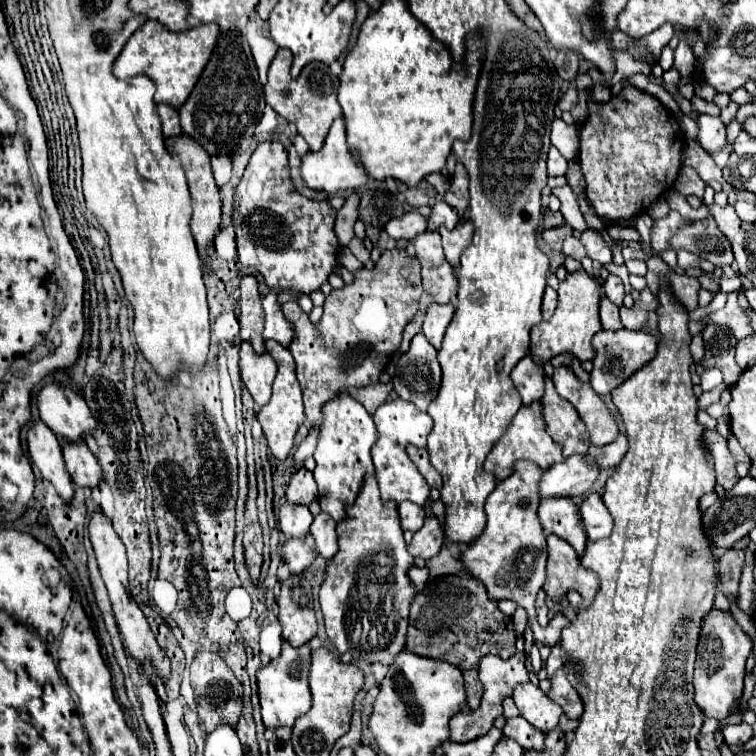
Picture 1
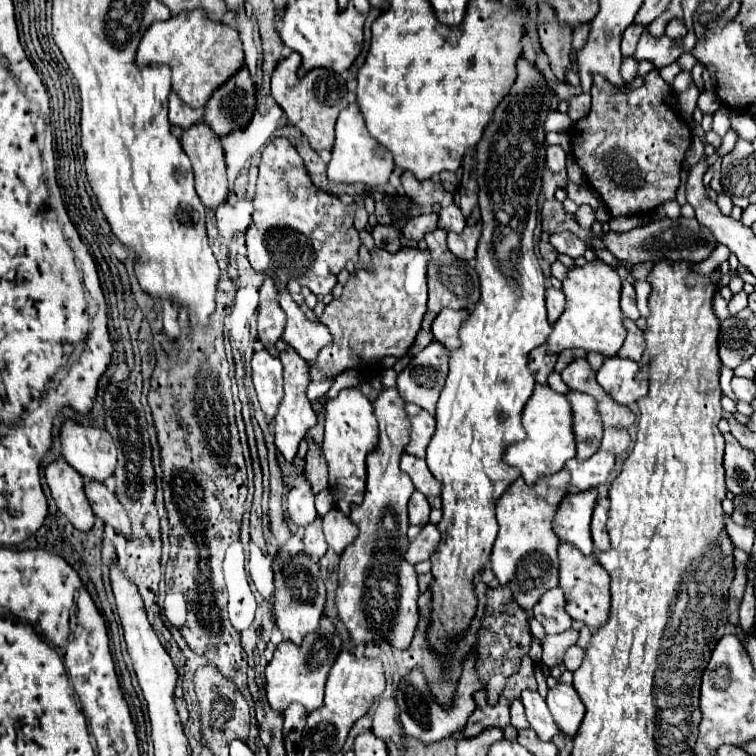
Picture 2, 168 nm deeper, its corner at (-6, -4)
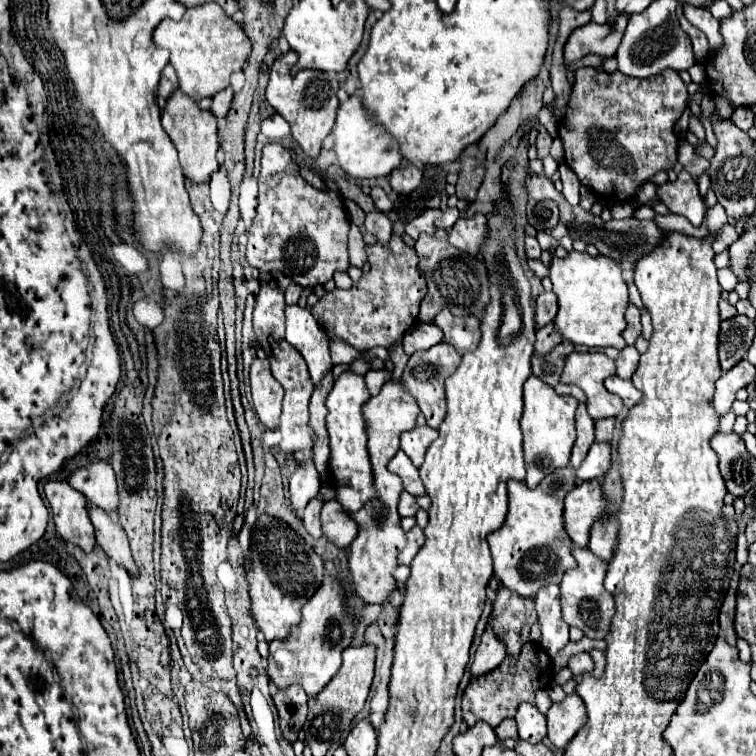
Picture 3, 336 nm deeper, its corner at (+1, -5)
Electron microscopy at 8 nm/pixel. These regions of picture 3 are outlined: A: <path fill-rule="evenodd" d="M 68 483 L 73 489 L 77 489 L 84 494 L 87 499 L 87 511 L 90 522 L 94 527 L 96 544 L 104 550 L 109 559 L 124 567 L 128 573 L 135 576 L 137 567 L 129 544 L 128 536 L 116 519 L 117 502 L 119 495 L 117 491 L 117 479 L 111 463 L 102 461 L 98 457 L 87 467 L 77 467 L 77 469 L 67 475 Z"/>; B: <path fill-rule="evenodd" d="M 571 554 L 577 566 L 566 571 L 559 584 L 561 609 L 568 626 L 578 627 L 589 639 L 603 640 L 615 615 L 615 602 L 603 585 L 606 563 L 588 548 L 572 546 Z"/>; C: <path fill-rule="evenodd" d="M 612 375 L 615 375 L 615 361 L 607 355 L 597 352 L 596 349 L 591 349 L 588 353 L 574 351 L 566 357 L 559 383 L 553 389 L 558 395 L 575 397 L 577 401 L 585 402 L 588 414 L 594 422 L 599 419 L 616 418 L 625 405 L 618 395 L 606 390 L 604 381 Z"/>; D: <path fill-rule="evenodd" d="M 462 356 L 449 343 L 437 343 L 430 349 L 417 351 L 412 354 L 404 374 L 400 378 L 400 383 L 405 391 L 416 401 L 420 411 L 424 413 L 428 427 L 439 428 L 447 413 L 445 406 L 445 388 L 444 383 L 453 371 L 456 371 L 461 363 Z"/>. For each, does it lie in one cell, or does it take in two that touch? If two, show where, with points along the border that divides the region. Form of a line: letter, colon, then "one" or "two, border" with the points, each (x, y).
A: two, border (87, 504), (91, 503), (100, 506), (107, 512), (115, 515)
B: one
C: two, border (559, 382), (575, 384), (584, 393), (585, 401)
D: one

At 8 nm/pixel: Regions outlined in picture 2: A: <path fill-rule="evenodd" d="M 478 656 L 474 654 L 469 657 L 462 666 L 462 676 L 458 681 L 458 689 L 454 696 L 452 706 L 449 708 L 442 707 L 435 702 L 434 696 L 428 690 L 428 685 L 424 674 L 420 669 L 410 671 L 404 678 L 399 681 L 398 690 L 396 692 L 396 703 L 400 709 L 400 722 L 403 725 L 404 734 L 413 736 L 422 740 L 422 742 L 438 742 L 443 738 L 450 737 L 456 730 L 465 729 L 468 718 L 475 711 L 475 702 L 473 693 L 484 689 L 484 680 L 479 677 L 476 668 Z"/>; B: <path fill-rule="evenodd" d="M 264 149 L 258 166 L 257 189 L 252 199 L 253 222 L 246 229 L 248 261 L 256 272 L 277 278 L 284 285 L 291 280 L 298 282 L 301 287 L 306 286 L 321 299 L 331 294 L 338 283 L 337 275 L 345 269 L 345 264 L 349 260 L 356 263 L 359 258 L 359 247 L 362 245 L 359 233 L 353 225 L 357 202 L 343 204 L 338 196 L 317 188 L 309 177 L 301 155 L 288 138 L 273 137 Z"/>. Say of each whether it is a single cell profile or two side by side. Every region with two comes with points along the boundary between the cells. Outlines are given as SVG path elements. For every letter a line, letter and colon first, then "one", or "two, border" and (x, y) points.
A: one
B: one

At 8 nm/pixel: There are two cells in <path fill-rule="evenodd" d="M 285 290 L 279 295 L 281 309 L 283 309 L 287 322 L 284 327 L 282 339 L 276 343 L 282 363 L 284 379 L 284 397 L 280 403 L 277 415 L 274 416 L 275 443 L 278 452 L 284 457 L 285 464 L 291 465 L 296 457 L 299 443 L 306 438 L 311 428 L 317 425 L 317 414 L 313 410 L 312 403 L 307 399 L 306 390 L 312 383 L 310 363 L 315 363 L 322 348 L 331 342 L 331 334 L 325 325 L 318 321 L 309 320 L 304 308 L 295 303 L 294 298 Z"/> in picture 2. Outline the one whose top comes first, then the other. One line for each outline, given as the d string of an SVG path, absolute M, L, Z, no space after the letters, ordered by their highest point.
M285 290L279 295L281 309L287 317L281 340L293 347L307 363L315 363L320 350L331 342L331 334L322 322L309 320L304 308L291 297Z
M280 340L276 343L279 355L282 363L283 379L284 379L284 397L280 403L277 415L274 416L275 443L278 452L284 457L285 464L291 465L292 461L296 457L297 448L299 443L306 438L311 428L317 425L317 414L313 410L312 403L307 399L306 390L312 383L312 377L310 373L310 363L307 363L293 347Z

